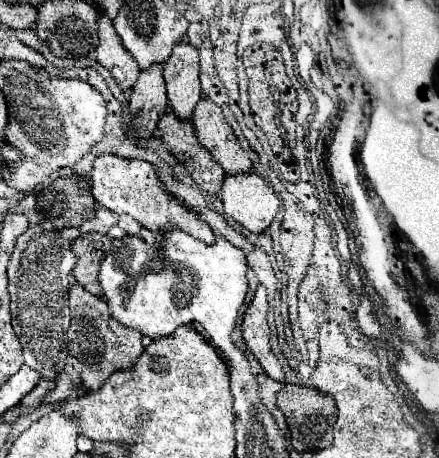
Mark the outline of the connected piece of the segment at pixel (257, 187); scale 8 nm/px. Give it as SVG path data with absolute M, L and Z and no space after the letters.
M226 174L222 186L224 212L250 232L264 232L278 212L278 198L260 174Z

